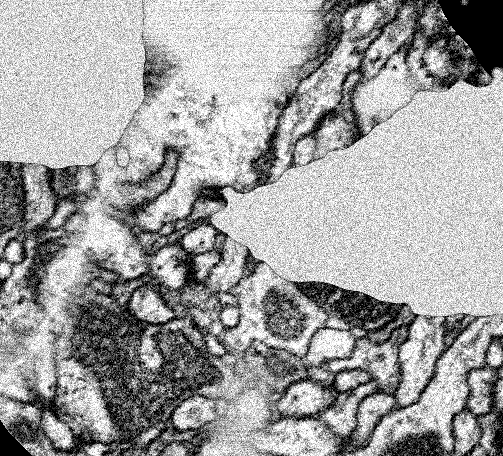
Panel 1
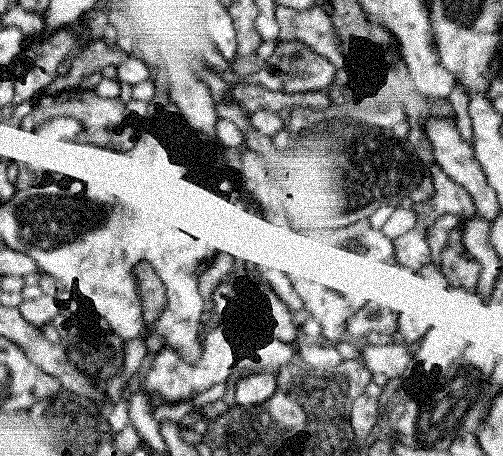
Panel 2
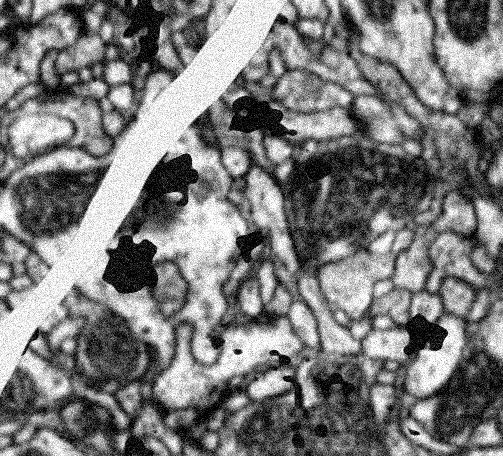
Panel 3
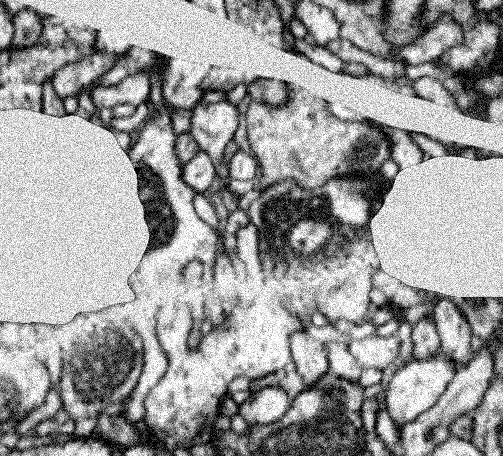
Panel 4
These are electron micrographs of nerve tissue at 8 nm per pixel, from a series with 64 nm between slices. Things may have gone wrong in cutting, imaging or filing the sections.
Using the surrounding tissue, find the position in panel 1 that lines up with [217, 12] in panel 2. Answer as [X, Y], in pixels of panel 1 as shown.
[400, 71]

